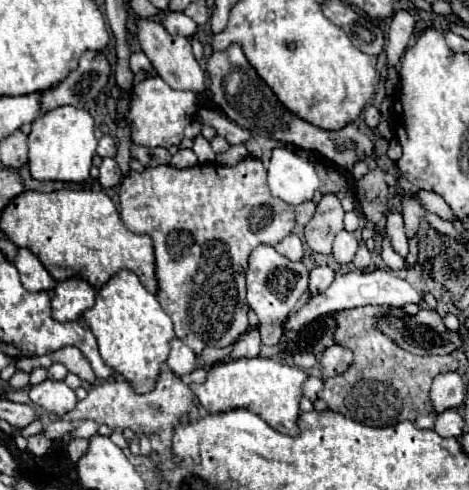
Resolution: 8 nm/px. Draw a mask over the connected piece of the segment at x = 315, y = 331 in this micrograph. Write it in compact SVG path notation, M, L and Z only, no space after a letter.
M327 314L327 316L321 316L313 322L309 322L305 328L301 328L297 332L297 338L285 346L285 352L289 350L291 354L295 352L311 352L315 354L317 358L323 354L325 348L329 348L333 344L333 334L337 330L337 320L335 320L335 314Z

